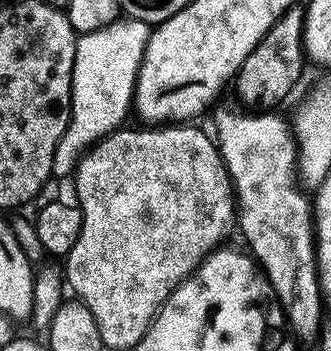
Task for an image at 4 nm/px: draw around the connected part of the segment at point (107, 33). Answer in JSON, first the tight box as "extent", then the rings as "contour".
{"extent":[51,17,151,180],"contour":[[[129,17],[101,27],[95,31],[79,34],[76,39],[76,57],[72,69],[72,89],[70,90],[70,120],[56,145],[56,153],[52,157],[51,176],[55,180],[75,174],[82,156],[104,136],[110,135],[123,126],[126,114],[131,114],[134,102],[134,82],[138,79],[138,69],[142,64],[142,54],[146,52],[146,42],[150,40],[151,24]]]}

